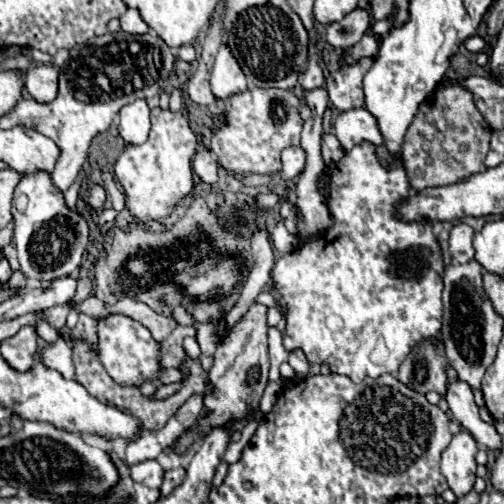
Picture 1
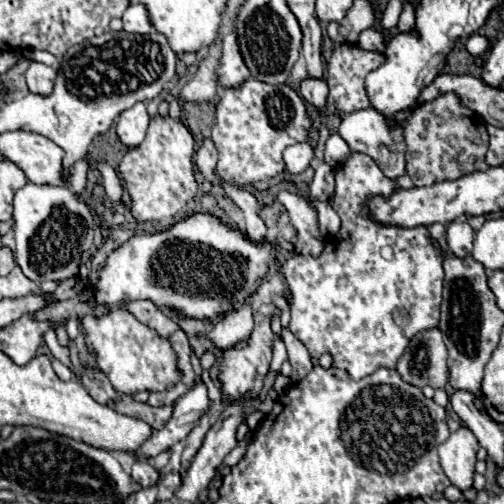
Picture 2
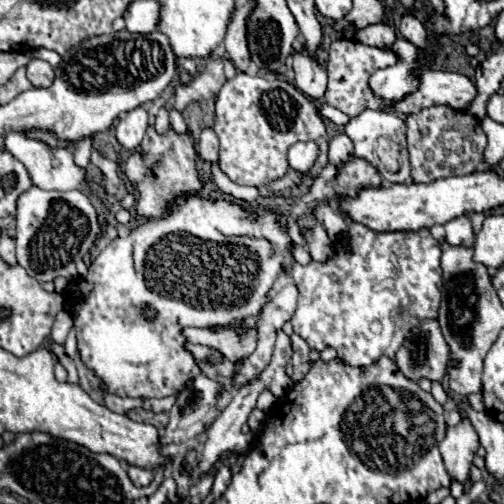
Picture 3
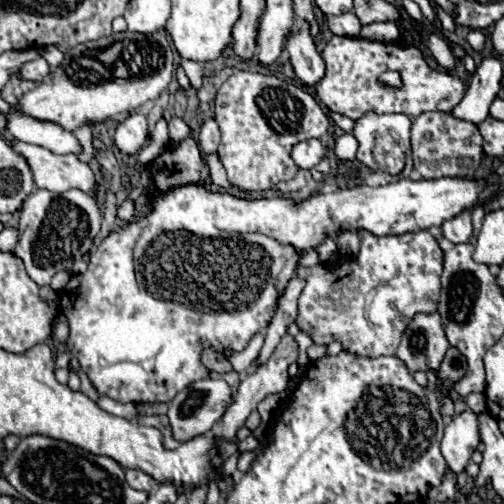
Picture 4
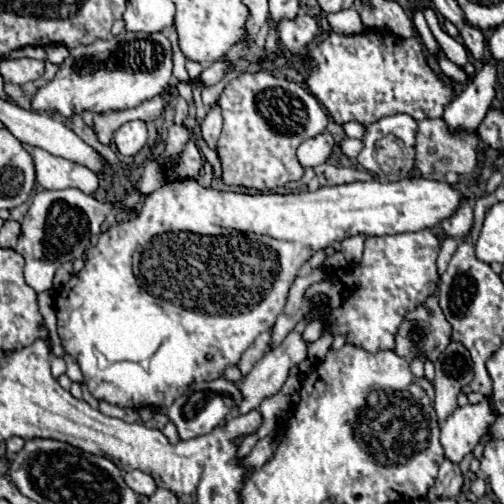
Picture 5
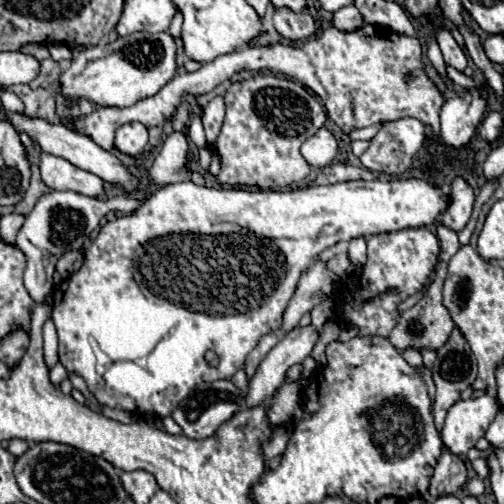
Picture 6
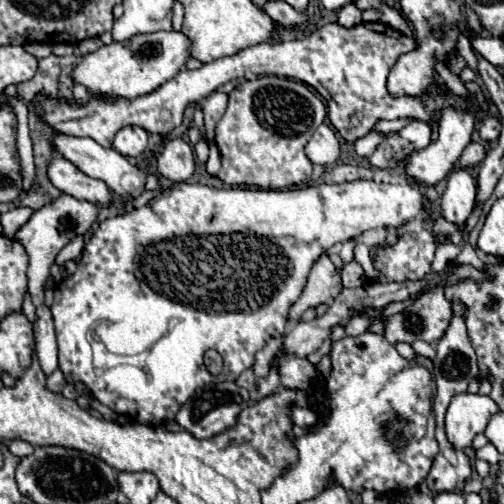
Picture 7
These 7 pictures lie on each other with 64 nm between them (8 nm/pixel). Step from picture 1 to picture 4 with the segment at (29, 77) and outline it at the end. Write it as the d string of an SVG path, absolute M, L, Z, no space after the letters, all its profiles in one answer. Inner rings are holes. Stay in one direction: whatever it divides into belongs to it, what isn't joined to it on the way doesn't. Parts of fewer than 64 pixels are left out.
M38 58L38 60L32 60L32 62L22 64L20 78L22 80L32 80L32 82L42 82L42 80L48 78L48 72L50 72L48 62L44 58Z

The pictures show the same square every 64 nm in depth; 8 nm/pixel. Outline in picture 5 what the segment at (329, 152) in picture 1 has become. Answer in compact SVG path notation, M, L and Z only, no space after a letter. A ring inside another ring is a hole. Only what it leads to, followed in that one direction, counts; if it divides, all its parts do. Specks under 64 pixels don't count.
M352 138L342 140L342 152L344 152L348 158L356 158L362 148L364 148L364 142L362 142L362 140L352 140Z

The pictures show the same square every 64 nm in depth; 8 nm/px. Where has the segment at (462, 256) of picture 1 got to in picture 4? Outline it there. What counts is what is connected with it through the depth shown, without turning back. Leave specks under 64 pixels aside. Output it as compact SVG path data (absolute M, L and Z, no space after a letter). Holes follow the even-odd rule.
M464 210L462 214L446 220L442 224L442 232L444 236L454 242L454 244L462 244L462 242L470 242L472 238L472 220L470 220L470 210Z

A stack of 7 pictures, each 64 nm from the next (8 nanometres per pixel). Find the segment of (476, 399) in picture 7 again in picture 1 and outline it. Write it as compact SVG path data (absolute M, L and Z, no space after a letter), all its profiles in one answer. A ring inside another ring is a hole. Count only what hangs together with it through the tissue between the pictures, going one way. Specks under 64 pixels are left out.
M460 430L452 436L452 442L442 452L442 474L448 480L448 486L460 498L472 490L476 480L476 456L478 444L468 430Z

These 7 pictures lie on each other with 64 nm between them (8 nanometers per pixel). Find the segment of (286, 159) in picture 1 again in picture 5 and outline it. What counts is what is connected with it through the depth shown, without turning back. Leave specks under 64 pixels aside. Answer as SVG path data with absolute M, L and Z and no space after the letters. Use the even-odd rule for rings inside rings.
M322 132L322 134L318 134L318 136L300 144L298 160L304 168L320 166L330 158L332 148L334 148L334 138L328 132Z

